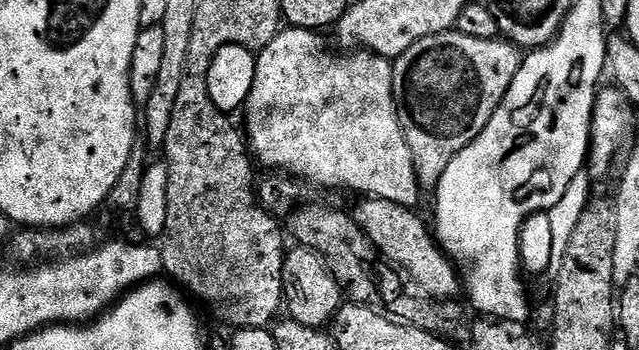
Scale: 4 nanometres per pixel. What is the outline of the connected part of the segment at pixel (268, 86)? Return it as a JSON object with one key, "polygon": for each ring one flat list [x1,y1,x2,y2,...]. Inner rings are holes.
{"polygon":[[283,28,256,57,256,75,244,106,248,149,259,166,283,169,291,178,303,177,330,189,351,189,357,195,392,199,392,203,417,206,420,184,414,156,404,139,394,102,394,67,389,57,369,51,330,54,313,29]]}

